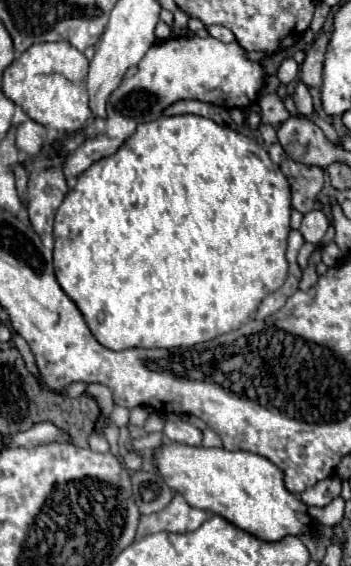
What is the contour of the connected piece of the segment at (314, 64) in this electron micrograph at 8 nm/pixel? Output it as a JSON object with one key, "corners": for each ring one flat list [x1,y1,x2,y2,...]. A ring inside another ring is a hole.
{"corners":[[319,34,317,40,311,44,311,48,305,54,305,62,301,66,301,80,307,86,315,86,321,88,321,74,323,74,323,58,325,58,325,50,329,44,329,36,327,34]]}

